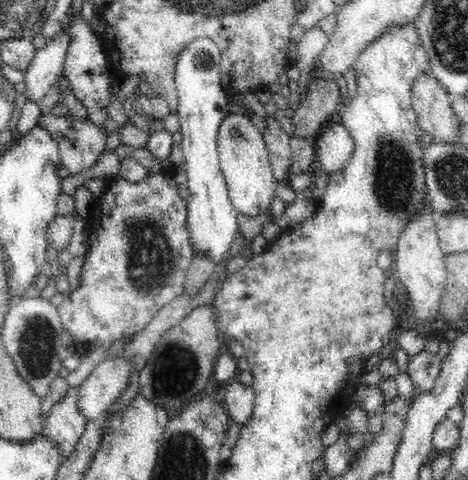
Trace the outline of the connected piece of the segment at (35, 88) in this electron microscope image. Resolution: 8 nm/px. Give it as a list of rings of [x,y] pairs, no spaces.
[[[61,29],[43,48],[36,49],[23,78],[27,100],[38,104],[47,92],[51,94],[51,86],[66,73],[69,40],[69,33]]]

